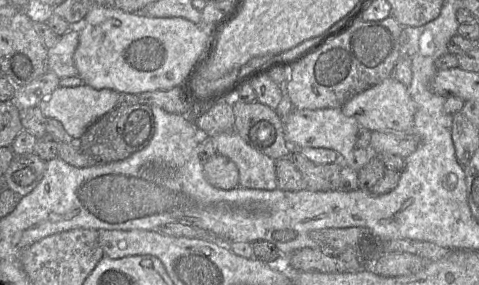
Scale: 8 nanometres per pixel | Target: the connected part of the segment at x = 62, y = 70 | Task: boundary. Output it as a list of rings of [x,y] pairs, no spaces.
[[[72,27],[48,49],[48,70],[59,78],[59,86],[76,87],[83,84],[74,63],[74,52],[79,43],[79,27]]]

